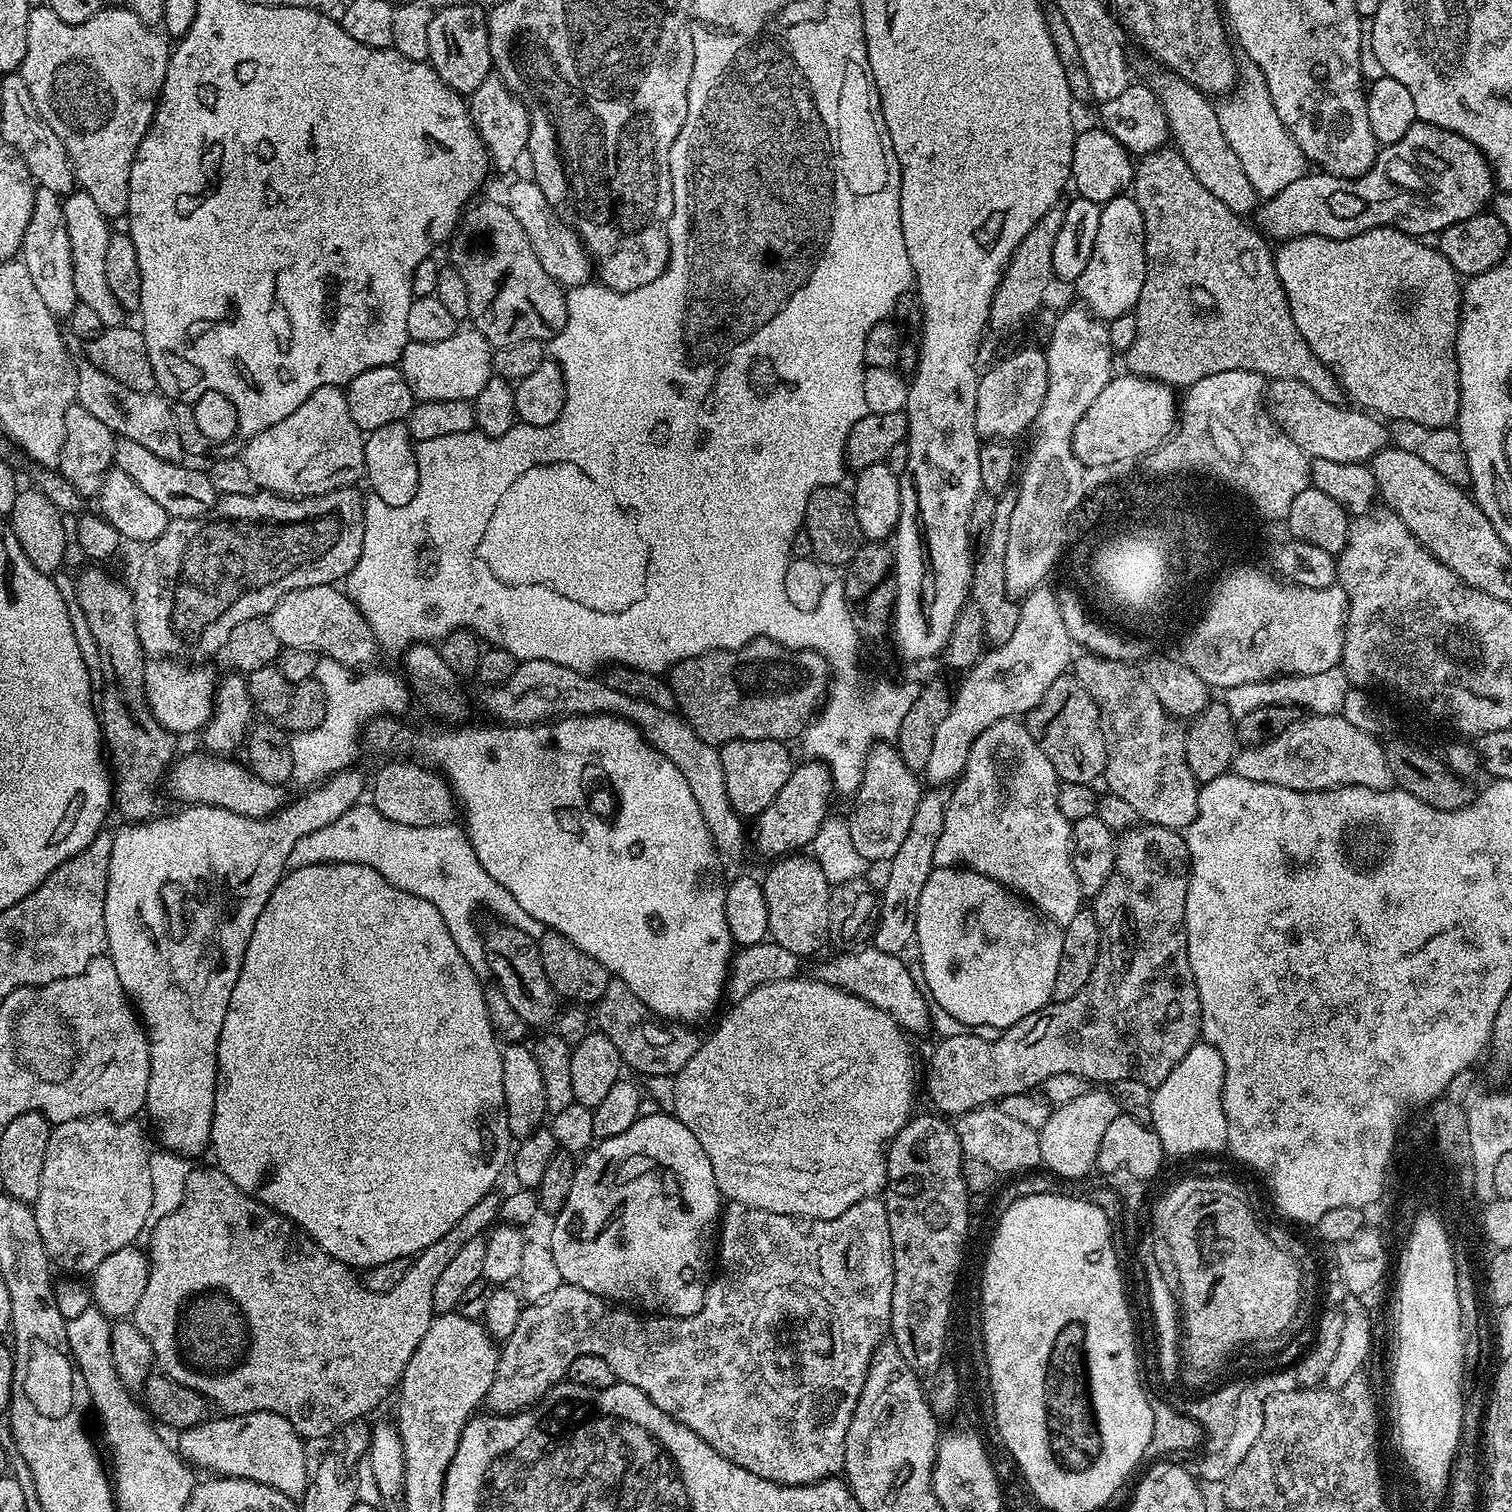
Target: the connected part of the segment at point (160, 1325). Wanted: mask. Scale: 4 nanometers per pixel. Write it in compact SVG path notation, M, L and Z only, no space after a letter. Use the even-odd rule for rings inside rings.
M215 1166L209 1168L193 1167L190 1178L186 1178L186 1198L174 1214L166 1214L166 1218L155 1221L151 1225L152 1241L146 1245L146 1255L150 1261L149 1280L142 1293L142 1298L138 1300L135 1312L130 1316L132 1323L136 1324L138 1330L146 1338L153 1350L155 1367L165 1376L169 1376L174 1382L182 1382L182 1386L190 1386L199 1396L203 1396L209 1405L216 1404L221 1409L221 1413L230 1416L241 1416L251 1412L273 1412L279 1416L285 1416L294 1426L294 1430L305 1441L320 1440L323 1436L331 1437L340 1431L345 1424L352 1421L359 1421L364 1418L371 1408L376 1408L388 1396L388 1391L395 1389L399 1385L402 1374L406 1370L406 1362L418 1350L418 1342L426 1338L426 1330L430 1330L434 1319L434 1286L438 1283L438 1277L450 1266L450 1261L458 1250L470 1238L484 1236L497 1223L500 1216L500 1205L502 1203L501 1193L496 1190L488 1191L482 1199L474 1202L462 1218L438 1242L434 1242L422 1253L419 1253L411 1261L406 1278L394 1286L394 1290L386 1290L382 1294L374 1294L366 1290L363 1279L347 1264L338 1262L326 1250L322 1250L314 1241L304 1233L303 1228L296 1227L292 1221L287 1220L281 1212L275 1212L273 1208L267 1208L262 1202L258 1202L254 1197L248 1196L226 1173L220 1171Z

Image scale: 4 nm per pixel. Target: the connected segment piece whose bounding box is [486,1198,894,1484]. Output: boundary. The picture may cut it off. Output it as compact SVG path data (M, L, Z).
M869 1198L862 1202L858 1202L854 1206L850 1206L850 1210L846 1210L846 1214L842 1214L833 1220L806 1220L795 1216L787 1216L786 1214L774 1214L770 1210L758 1210L754 1206L746 1206L745 1204L729 1203L727 1207L723 1209L722 1219L718 1224L718 1264L719 1260L720 1269L718 1269L717 1272L715 1269L708 1289L704 1291L702 1310L698 1310L698 1314L694 1314L693 1316L677 1318L675 1316L665 1316L663 1314L641 1315L641 1313L636 1310L627 1312L627 1310L624 1309L627 1307L617 1306L615 1303L606 1301L600 1296L590 1294L590 1290L582 1290L578 1286L565 1283L560 1284L558 1290L554 1290L554 1294L550 1294L550 1298L542 1298L542 1302L521 1307L518 1312L520 1317L517 1318L516 1325L513 1326L512 1333L508 1336L508 1341L506 1341L505 1344L502 1344L502 1347L500 1348L500 1361L496 1367L494 1382L488 1391L488 1398L486 1401L487 1411L492 1414L511 1414L513 1412L523 1412L525 1408L531 1408L532 1405L540 1401L555 1384L561 1383L561 1381L567 1377L568 1367L570 1366L570 1362L574 1362L574 1358L578 1358L582 1354L594 1354L598 1358L606 1358L606 1363L610 1365L610 1370L614 1370L614 1374L619 1383L629 1384L638 1390L642 1390L642 1394L646 1394L650 1398L650 1402L654 1402L654 1406L658 1406L658 1410L670 1414L670 1418L674 1418L682 1426L694 1430L694 1434L698 1434L698 1438L702 1438L702 1442L714 1446L714 1450L718 1450L718 1454L722 1454L722 1458L726 1458L730 1462L742 1466L742 1470L750 1470L750 1474L758 1474L758 1478L766 1478L770 1482L778 1482L779 1484L816 1484L820 1480L839 1477L844 1470L844 1459L846 1458L846 1430L854 1418L854 1406L862 1394L862 1386L866 1382L868 1367L872 1361L872 1356L876 1353L877 1348L885 1343L892 1322L890 1302L892 1301L892 1295L894 1294L894 1254L892 1253L892 1243L890 1242L890 1218L886 1218L886 1206L884 1205L883 1199Z

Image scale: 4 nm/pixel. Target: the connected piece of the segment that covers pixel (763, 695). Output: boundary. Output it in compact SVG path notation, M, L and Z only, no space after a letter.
M751 640L746 646L735 648L729 652L704 652L694 658L686 658L678 662L670 669L666 676L666 683L672 689L672 696L676 700L676 708L679 715L688 725L696 731L698 738L707 744L722 745L735 740L779 740L781 742L792 742L792 739L803 737L804 731L812 723L814 717L821 711L826 697L830 691L829 663L818 652L796 652L793 648L786 648L773 640Z

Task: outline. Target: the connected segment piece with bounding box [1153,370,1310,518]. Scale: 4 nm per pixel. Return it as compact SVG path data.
M1222 370L1222 374L1210 374L1206 378L1198 378L1198 382L1194 382L1183 393L1182 399L1178 404L1178 439L1173 441L1165 448L1165 451L1154 457L1153 466L1160 472L1172 472L1175 469L1195 469L1197 472L1208 472L1216 484L1225 484L1233 487L1235 490L1244 489L1248 492L1246 498L1250 503L1254 502L1258 505L1257 511L1268 513L1268 516L1279 516L1283 513L1287 516L1294 498L1298 498L1298 494L1302 494L1302 490L1310 487L1310 460L1304 455L1294 441L1286 435L1279 424L1268 415L1268 410L1265 404L1266 396L1266 380L1259 372L1251 372L1250 370Z

